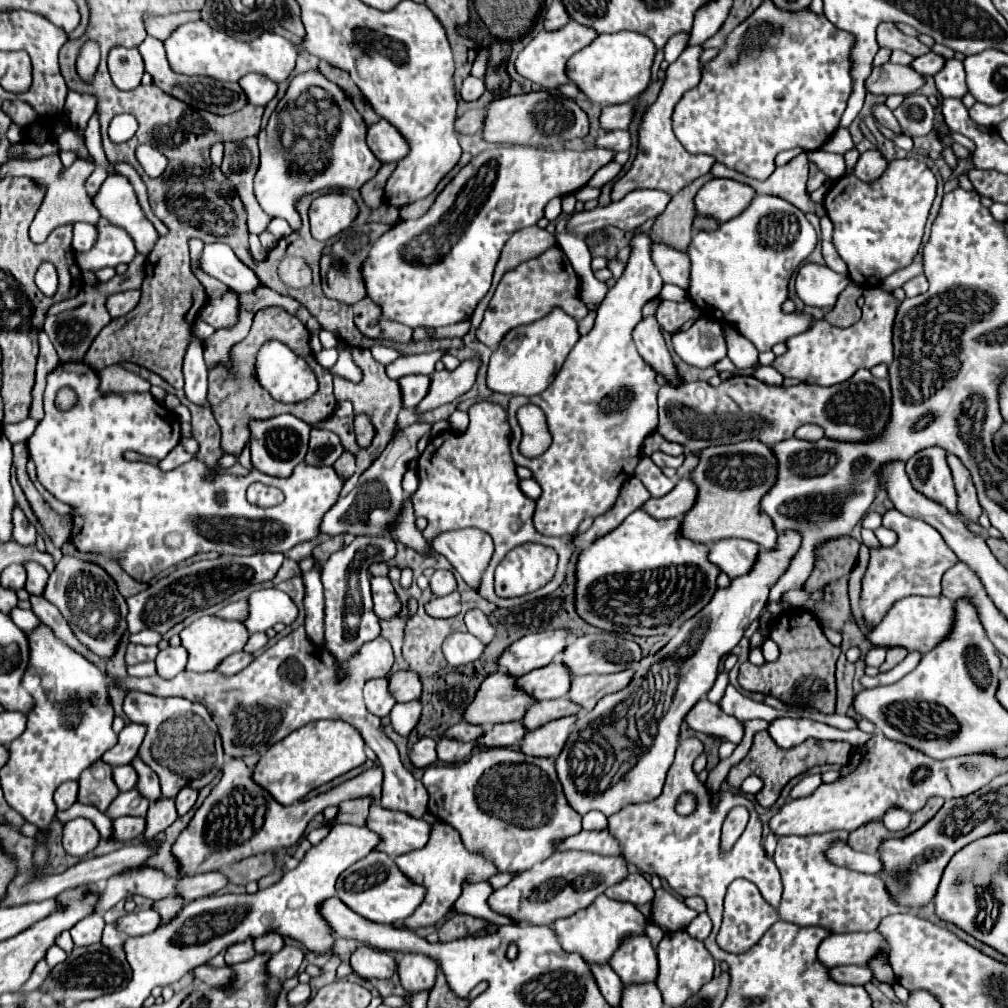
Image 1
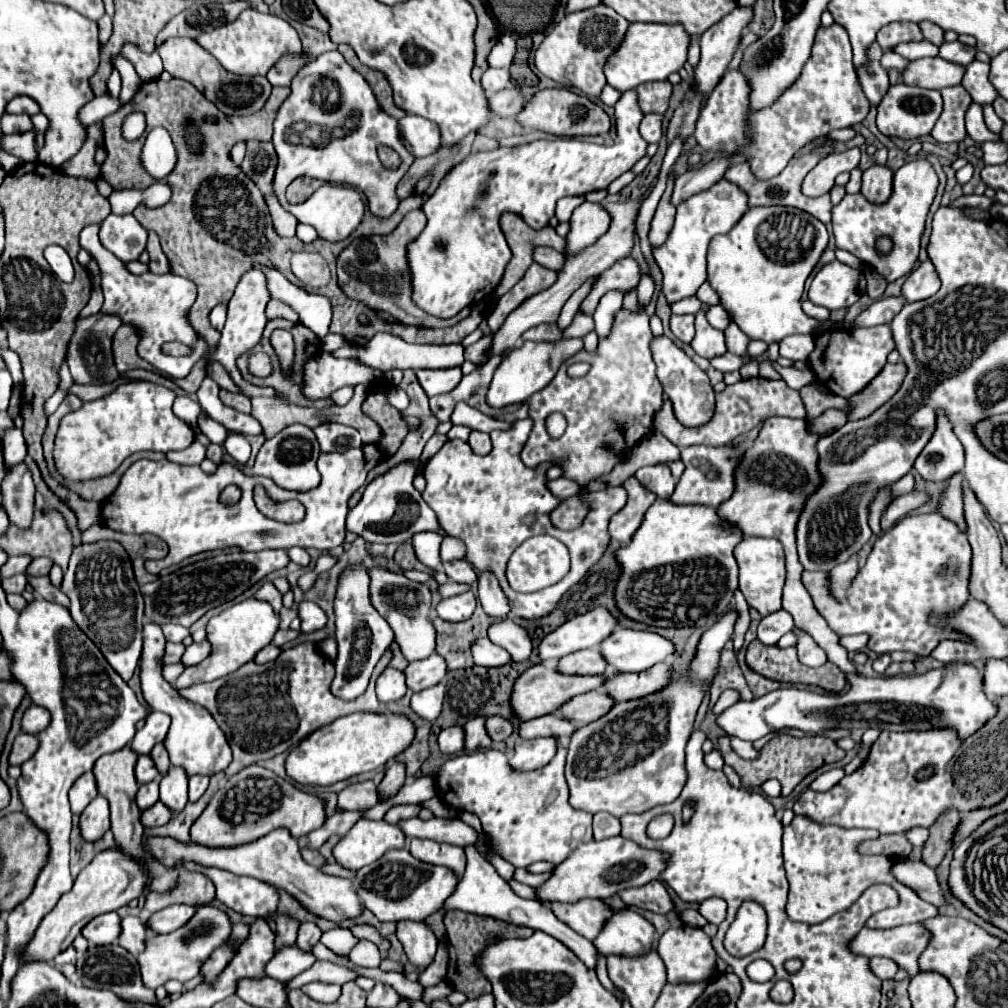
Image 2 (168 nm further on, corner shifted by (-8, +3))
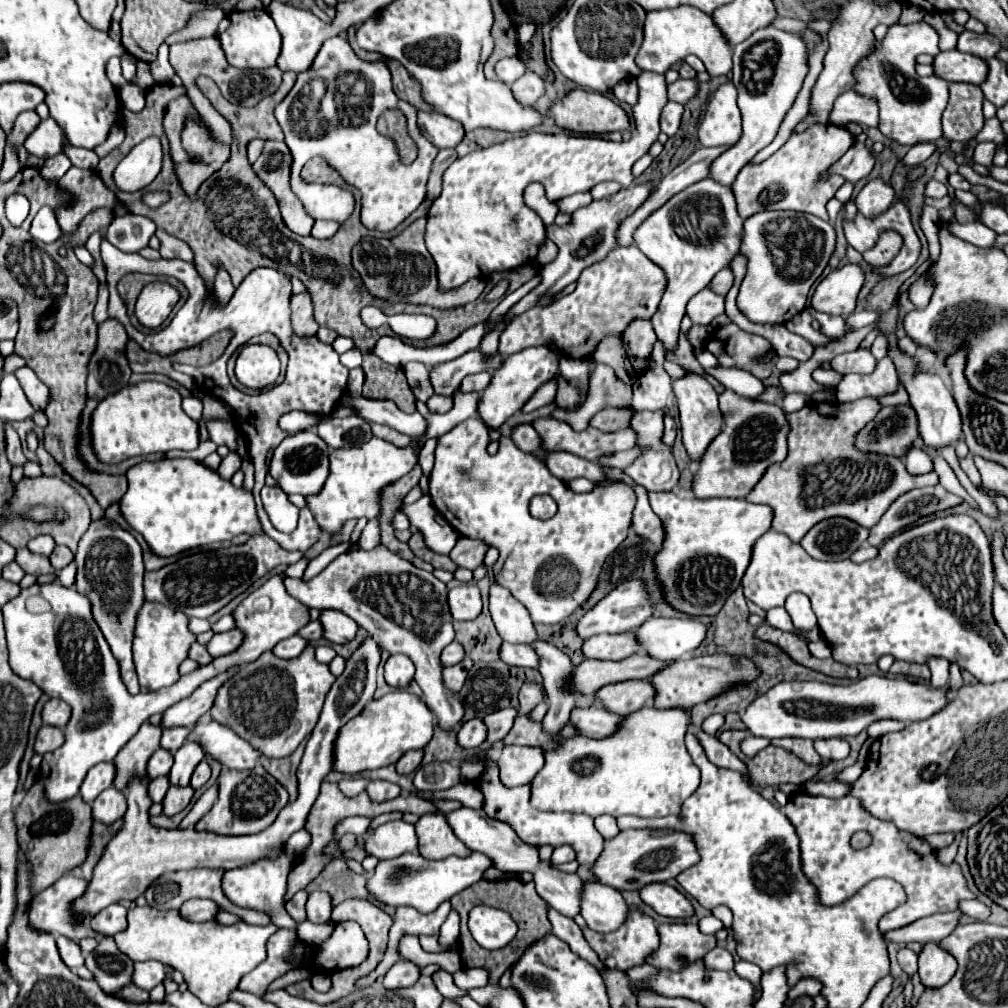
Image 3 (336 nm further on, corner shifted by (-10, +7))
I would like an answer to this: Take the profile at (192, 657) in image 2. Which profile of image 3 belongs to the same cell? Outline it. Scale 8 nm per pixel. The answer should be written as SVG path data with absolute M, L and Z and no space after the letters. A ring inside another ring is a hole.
M232 629L226 633L214 635L206 647L208 651L212 651L212 657L222 657L222 655L236 651L242 645L242 639L244 639L244 633L240 629Z

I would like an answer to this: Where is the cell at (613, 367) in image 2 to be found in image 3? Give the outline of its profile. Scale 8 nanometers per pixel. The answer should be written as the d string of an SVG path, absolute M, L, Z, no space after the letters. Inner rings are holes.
M562 357L560 359L560 375L564 379L568 379L570 383L578 383L582 389L588 389L588 359L584 361L576 361L570 357Z

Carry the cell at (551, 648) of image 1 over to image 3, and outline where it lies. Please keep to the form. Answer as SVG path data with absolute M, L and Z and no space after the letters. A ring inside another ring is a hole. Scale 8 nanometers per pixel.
M630 579L620 583L614 591L610 591L600 603L596 603L594 609L590 609L578 623L578 635L582 639L588 639L592 635L600 633L624 633L624 631L636 631L644 621L648 621L654 613L654 605L650 599L650 593L646 589L646 583L642 579Z

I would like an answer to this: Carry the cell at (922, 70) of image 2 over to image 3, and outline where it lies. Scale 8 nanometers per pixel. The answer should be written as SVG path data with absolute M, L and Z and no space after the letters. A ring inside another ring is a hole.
M942 51L934 57L934 69L936 75L946 81L964 81L980 85L988 75L988 65L984 59L968 53L954 51Z

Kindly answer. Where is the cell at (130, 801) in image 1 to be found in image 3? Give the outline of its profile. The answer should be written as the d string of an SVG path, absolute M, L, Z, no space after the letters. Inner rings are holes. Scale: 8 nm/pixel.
M166 775L152 779L152 785L148 785L148 793L150 793L152 801L154 801L154 803L162 803L168 787L170 787L170 781L168 781Z

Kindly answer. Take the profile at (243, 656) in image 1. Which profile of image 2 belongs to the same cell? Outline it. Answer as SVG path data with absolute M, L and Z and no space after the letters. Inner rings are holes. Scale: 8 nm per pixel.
M266 645L264 649L258 651L258 657L254 657L254 661L256 661L256 663L268 663L268 661L272 661L274 657L278 657L278 653L280 653L280 647Z

